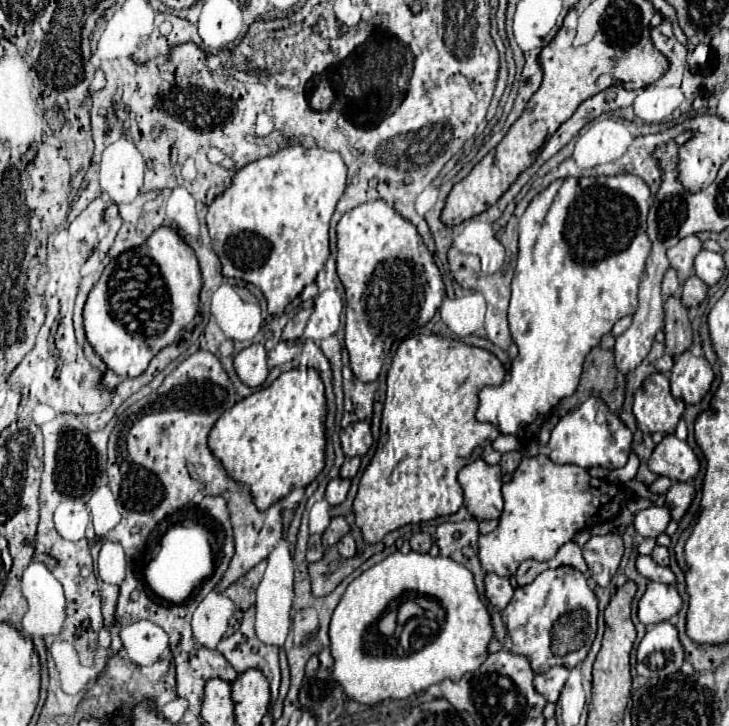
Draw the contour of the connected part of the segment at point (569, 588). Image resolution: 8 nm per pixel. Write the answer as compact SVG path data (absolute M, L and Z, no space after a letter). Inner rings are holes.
M569 565L547 569L533 583L517 587L513 599L503 609L503 613L507 617L507 637L513 641L511 653L527 657L535 673L543 673L553 665L563 665L567 669L573 669L587 657L597 631L597 597L587 585L585 575Z

